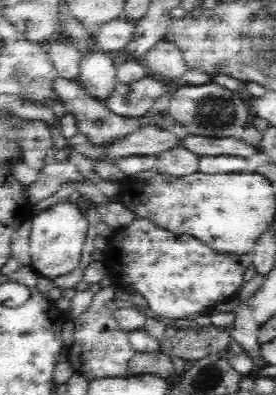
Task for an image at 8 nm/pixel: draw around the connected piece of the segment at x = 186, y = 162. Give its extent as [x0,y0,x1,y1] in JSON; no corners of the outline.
[156,147,200,177]

